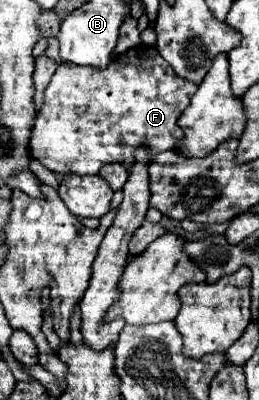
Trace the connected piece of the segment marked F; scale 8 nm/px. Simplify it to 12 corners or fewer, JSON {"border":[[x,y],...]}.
{"border":[[149,45],[103,71],[59,63],[31,157],[131,169],[173,149],[195,83]]}

